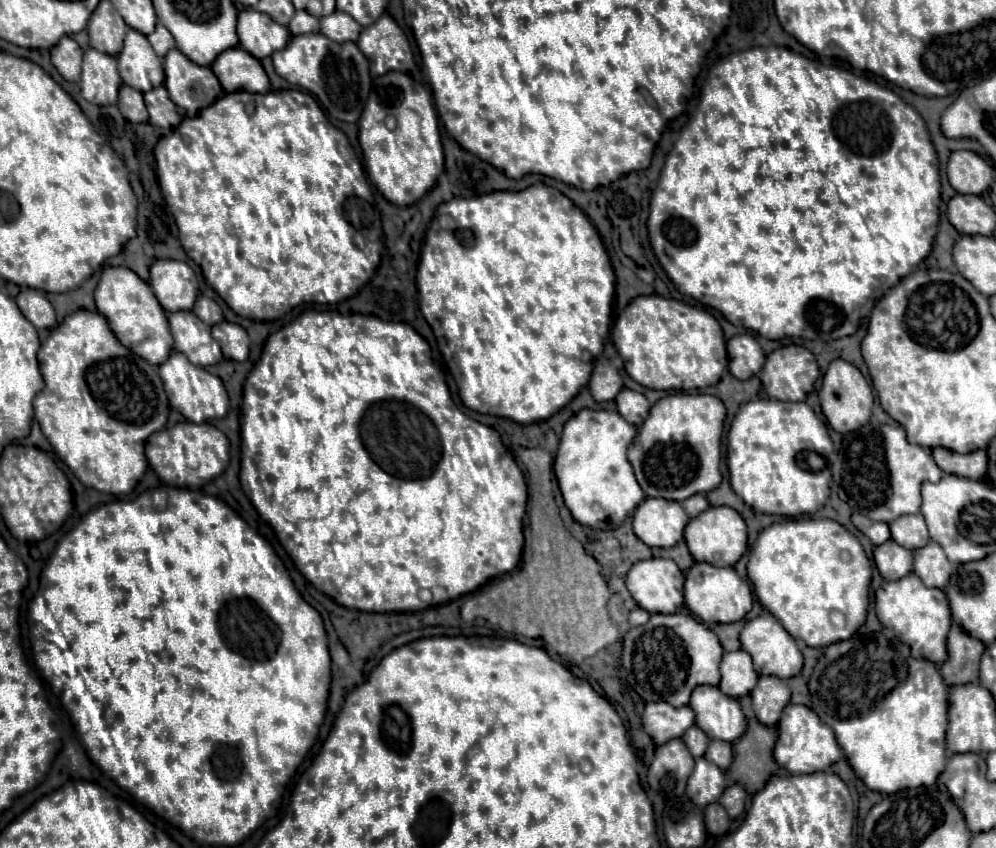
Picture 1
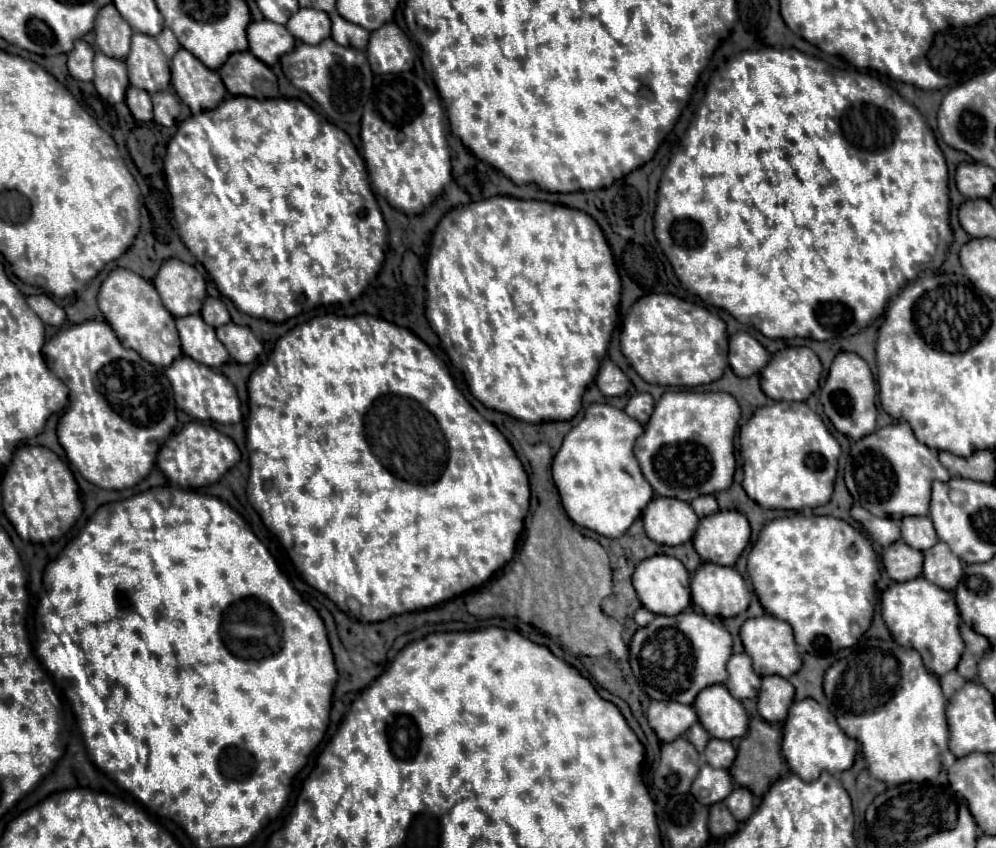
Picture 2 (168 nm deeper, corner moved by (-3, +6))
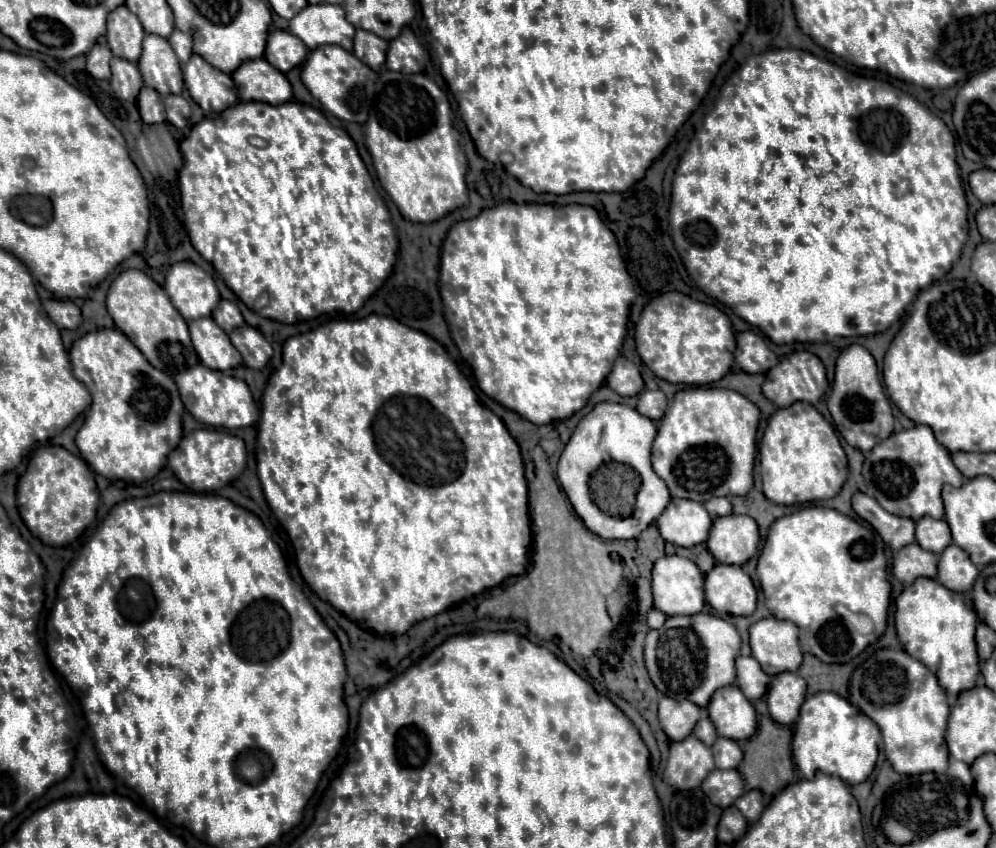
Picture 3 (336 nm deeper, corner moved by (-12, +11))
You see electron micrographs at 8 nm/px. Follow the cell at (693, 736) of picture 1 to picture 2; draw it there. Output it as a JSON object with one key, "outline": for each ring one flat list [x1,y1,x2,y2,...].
{"outline":[[699,722,695,726,691,726,691,730,687,730,685,738,699,750,699,754,703,754,705,746,709,742,709,734,707,734,707,730,703,730,703,726]]}

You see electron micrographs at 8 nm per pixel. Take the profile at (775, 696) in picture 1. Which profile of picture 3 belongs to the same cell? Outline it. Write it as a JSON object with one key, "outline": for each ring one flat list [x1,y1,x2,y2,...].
{"outline":[[778,673,770,681,768,711,780,725,792,725,798,719,800,705,806,697,806,681,796,673]]}

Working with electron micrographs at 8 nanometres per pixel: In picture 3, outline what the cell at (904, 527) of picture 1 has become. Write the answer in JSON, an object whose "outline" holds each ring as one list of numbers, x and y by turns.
{"outline":[[922,517,916,523,916,541,922,549,932,551,940,555,950,543,950,527,944,519,932,519,932,517]]}

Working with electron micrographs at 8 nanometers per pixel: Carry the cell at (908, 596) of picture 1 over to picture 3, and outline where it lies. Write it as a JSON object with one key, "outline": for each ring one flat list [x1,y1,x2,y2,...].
{"outline":[[918,579,904,587,896,599,896,633,908,655,922,661,940,681,946,693,958,695,972,689,980,675,980,661,976,653,976,611,970,593,952,593,936,579]]}

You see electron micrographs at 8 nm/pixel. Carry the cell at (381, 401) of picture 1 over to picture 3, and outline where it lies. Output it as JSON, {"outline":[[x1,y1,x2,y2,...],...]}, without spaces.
{"outline":[[370,315,360,321,330,321,316,331,294,335,284,343,282,359,282,367,270,377,262,397,256,447,258,477,270,509,278,521,282,521,284,529,288,529,304,581,322,601,328,601,348,619,362,623,362,629,370,629,378,637,394,637,404,635,418,621,430,619,526,571,532,532,528,487,518,443,512,439,502,419,479,400,471,382,458,371,456,363,448,359,438,341,390,317]]}

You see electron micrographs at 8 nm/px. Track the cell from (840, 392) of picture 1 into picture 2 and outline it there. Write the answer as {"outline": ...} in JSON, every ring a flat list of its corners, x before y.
{"outline":[[839,352,831,364,827,382,821,388,821,404,833,426,845,436,863,438,863,434,875,430,875,420,877,420,875,384,867,362,853,352]]}

